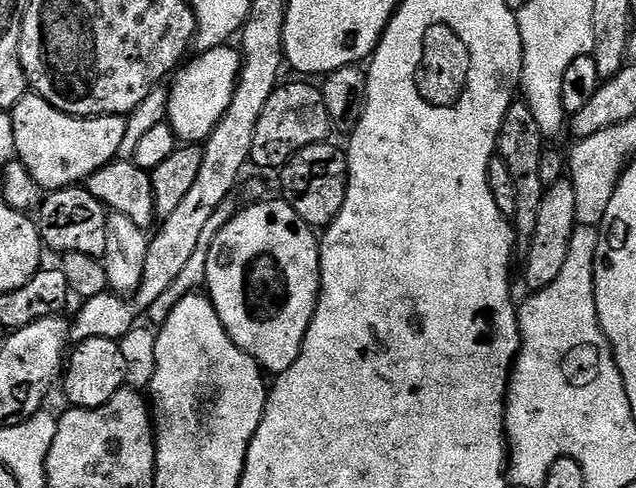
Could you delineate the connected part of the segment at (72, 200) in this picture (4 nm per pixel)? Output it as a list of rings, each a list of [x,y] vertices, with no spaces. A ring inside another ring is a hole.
[[[69,187],[49,192],[38,210],[40,240],[49,250],[57,249],[60,255],[81,253],[103,258],[108,238],[109,210],[84,187]]]

